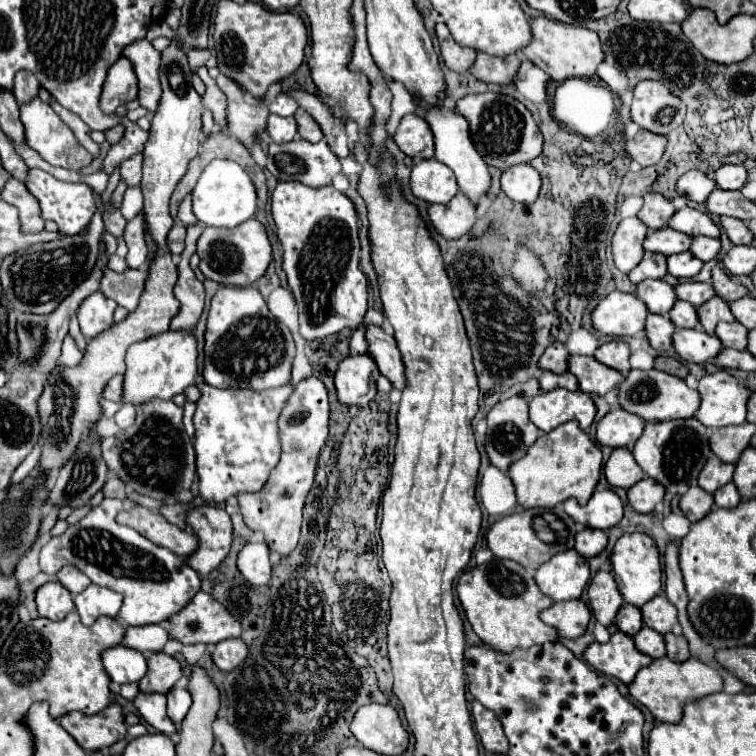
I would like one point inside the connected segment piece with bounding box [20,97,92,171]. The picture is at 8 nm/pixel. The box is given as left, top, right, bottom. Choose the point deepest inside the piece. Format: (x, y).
(44, 132)

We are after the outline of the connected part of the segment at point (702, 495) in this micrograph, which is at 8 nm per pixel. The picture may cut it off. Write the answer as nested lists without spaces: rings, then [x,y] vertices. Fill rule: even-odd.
[[[690,487],[680,499],[680,509],[692,523],[704,519],[712,507],[714,507],[712,495],[700,487]]]

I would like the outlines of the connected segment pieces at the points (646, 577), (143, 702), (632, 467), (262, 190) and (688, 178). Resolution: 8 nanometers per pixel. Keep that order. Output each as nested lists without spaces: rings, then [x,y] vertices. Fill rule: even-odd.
[[[644,533],[622,535],[614,545],[610,563],[612,563],[614,581],[626,603],[630,603],[634,607],[642,607],[646,601],[650,601],[652,597],[658,595],[658,591],[662,587],[662,567],[660,567],[658,549],[648,535],[644,535]]]
[[[138,693],[138,697],[134,699],[134,705],[138,709],[138,713],[142,715],[142,719],[152,725],[154,729],[160,729],[160,733],[164,735],[176,735],[178,733],[178,725],[174,725],[170,721],[170,717],[166,715],[166,697],[158,695],[158,693]]]
[[[614,449],[604,465],[604,477],[612,487],[630,489],[644,477],[644,471],[636,465],[630,449]]]
[[[216,131],[216,133],[204,135],[204,139],[202,139],[202,151],[200,151],[198,157],[190,163],[186,175],[180,179],[176,191],[174,191],[172,199],[170,199],[172,217],[176,217],[180,201],[194,191],[194,185],[196,185],[200,173],[204,171],[204,167],[206,167],[212,159],[232,159],[232,161],[236,161],[238,165],[242,165],[242,167],[248,171],[248,175],[252,177],[252,183],[256,185],[256,191],[258,191],[258,207],[264,209],[266,199],[268,199],[268,189],[266,189],[266,177],[264,177],[262,169],[252,161],[250,151],[248,151],[240,141],[236,141],[234,137],[230,137],[230,135],[224,133],[224,131]]]
[[[692,169],[688,173],[684,173],[678,181],[676,181],[676,191],[680,195],[684,195],[690,201],[696,203],[704,203],[708,193],[712,193],[716,189],[716,183],[702,171]]]

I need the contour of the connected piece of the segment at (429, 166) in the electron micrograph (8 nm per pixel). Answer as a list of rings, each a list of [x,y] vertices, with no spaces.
[[[424,159],[414,165],[410,187],[416,197],[428,203],[448,203],[458,193],[452,169],[436,159]]]

